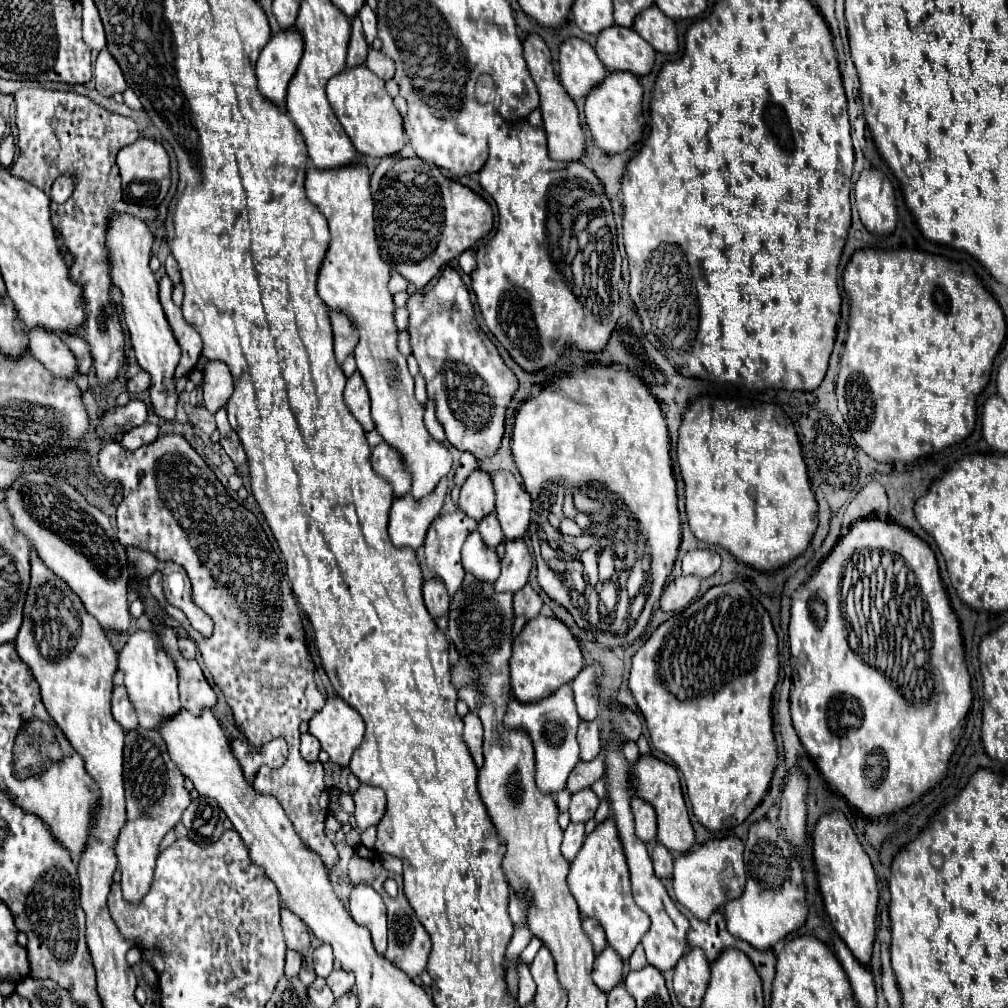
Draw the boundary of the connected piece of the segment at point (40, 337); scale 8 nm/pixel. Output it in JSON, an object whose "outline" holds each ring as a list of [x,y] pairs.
{"outline":[[[40,328],[26,330],[30,336],[30,354],[40,360],[52,376],[74,380],[80,370],[74,352],[52,332],[42,332]]]}

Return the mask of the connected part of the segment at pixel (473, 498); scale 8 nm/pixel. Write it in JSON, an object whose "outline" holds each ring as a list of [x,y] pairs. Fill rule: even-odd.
{"outline":[[[474,470],[460,488],[460,510],[474,520],[482,520],[494,510],[492,478],[484,470]]]}

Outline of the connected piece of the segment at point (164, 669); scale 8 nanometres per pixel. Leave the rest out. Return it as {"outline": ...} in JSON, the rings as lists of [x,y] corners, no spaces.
{"outline":[[[152,630],[148,632],[134,632],[122,652],[120,652],[120,670],[124,670],[126,680],[124,686],[128,690],[130,702],[136,710],[138,724],[144,730],[158,730],[162,722],[176,716],[182,710],[180,698],[178,698],[178,672],[174,662],[168,658],[168,654],[160,648],[160,642]]]}

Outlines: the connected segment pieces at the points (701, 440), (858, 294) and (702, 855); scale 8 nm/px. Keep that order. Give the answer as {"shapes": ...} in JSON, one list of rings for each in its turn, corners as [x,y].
{"shapes":[[[[702,396],[698,398],[694,404],[690,404],[690,408],[684,414],[682,426],[680,426],[680,440],[678,440],[678,464],[682,470],[682,478],[686,484],[686,514],[688,514],[688,522],[690,522],[690,530],[694,532],[694,536],[698,540],[704,540],[708,544],[718,544],[724,550],[728,550],[736,560],[760,570],[760,572],[774,572],[790,562],[794,562],[810,544],[812,534],[816,530],[816,498],[814,492],[810,488],[810,480],[808,480],[808,472],[806,472],[806,464],[802,460],[802,448],[800,448],[800,440],[796,434],[796,428],[792,424],[792,420],[784,414],[782,408],[774,406],[774,404],[766,404],[760,406],[756,410],[752,408],[740,408],[736,402],[730,400],[714,400],[710,396]]],[[[860,250],[852,256],[850,264],[844,270],[844,290],[850,296],[850,322],[848,322],[848,338],[844,344],[844,352],[840,358],[840,372],[836,382],[836,398],[838,398],[838,410],[842,412],[844,420],[850,426],[850,438],[852,444],[862,448],[872,460],[886,462],[886,464],[906,464],[912,466],[918,458],[934,454],[944,450],[946,446],[952,446],[956,442],[962,442],[974,432],[976,426],[976,398],[990,382],[992,362],[998,350],[1002,348],[1002,342],[1006,338],[1006,320],[1002,314],[1002,308],[998,306],[996,298],[982,286],[978,276],[970,270],[966,264],[952,264],[948,260],[918,252],[918,250]]],[[[738,836],[722,840],[708,840],[702,846],[694,846],[690,852],[676,856],[674,860],[674,894],[676,900],[686,906],[698,920],[708,920],[726,902],[742,896],[746,886],[744,872],[744,844]]]]}

